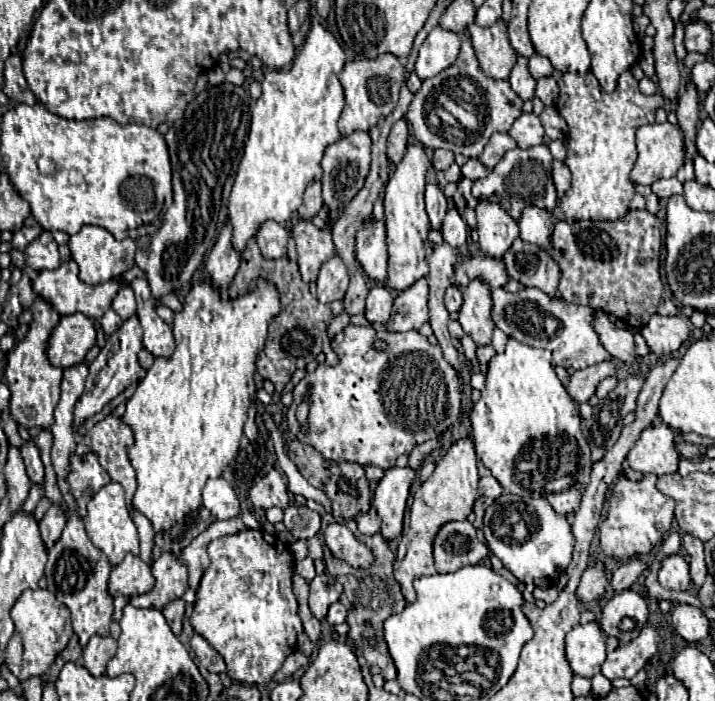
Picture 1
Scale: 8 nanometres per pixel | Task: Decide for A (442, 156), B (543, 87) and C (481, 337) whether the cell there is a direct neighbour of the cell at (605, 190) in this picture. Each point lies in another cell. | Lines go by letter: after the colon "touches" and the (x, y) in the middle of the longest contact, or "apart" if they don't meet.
A: apart
B: touches (558, 93)
C: apart

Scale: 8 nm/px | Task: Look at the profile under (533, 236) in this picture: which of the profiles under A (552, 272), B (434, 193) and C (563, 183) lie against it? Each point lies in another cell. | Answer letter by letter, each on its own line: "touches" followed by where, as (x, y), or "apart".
A: touches (534, 244)
B: apart
C: apart

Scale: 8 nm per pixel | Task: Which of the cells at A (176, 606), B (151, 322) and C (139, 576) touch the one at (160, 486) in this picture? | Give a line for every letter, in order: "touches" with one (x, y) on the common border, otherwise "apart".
A: apart
B: touches (173, 349)
C: apart

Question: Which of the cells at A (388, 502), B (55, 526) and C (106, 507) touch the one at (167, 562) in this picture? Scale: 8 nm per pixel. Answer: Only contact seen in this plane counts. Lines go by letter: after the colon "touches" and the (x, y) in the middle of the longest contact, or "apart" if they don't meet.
A: apart
B: apart
C: apart

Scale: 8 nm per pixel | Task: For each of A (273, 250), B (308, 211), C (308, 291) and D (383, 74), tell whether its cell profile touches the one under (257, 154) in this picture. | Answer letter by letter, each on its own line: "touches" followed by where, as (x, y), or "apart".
A: touches (264, 222)
B: touches (303, 193)
C: touches (247, 245)
D: touches (343, 100)

